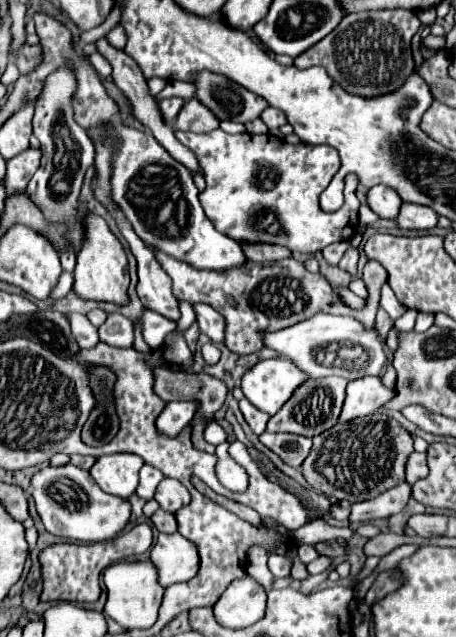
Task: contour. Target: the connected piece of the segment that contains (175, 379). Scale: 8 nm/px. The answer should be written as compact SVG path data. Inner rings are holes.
M155 368L155 392L165 400L165 402L171 402L171 400L199 400L201 402L199 410L194 415L191 421L192 435L191 440L193 445L198 450L215 453L215 446L207 443L204 439L203 432L207 422L213 420L215 412L225 404L225 398L227 398L227 388L221 380L213 378L213 376L207 376L207 374L193 374L193 372L171 372L169 368Z

